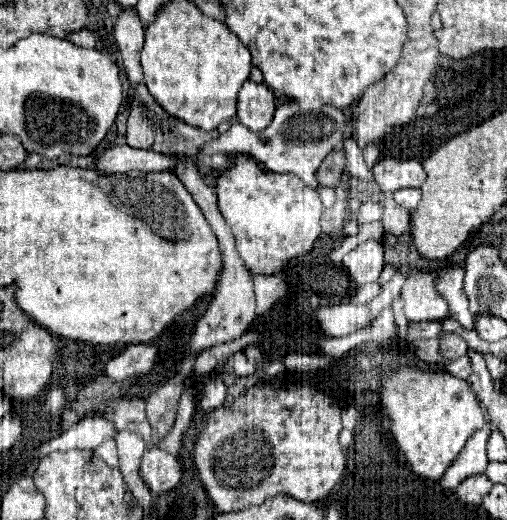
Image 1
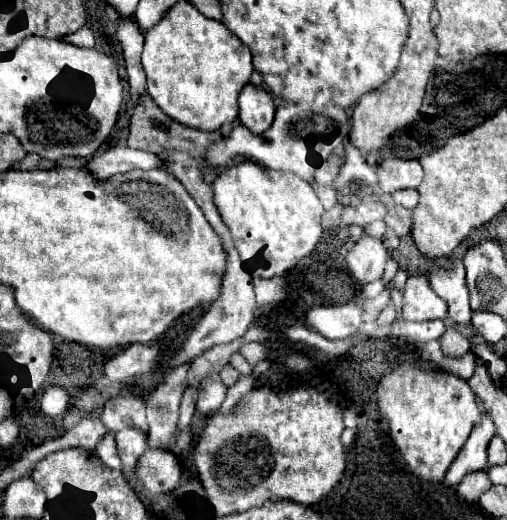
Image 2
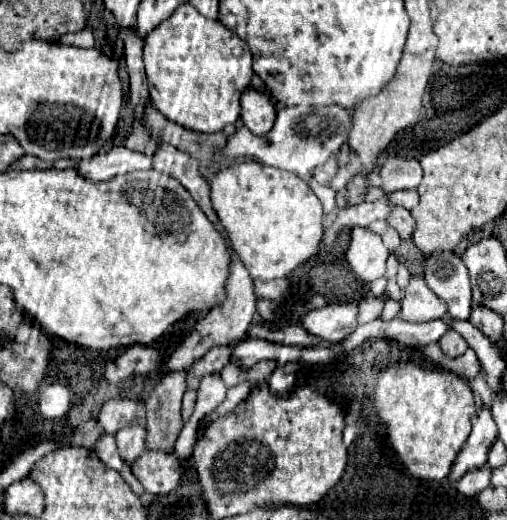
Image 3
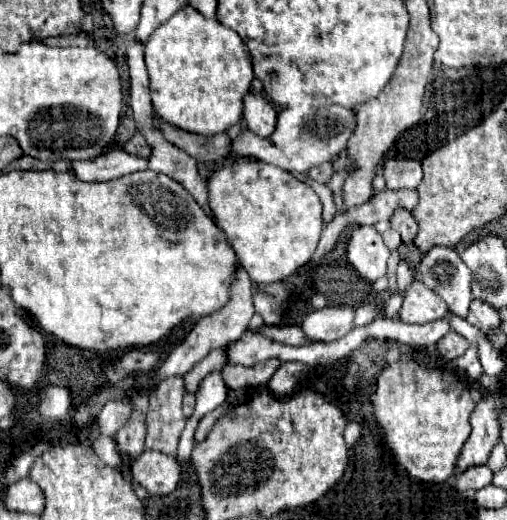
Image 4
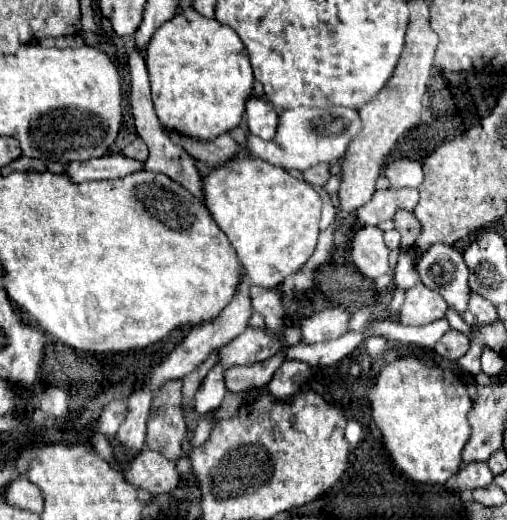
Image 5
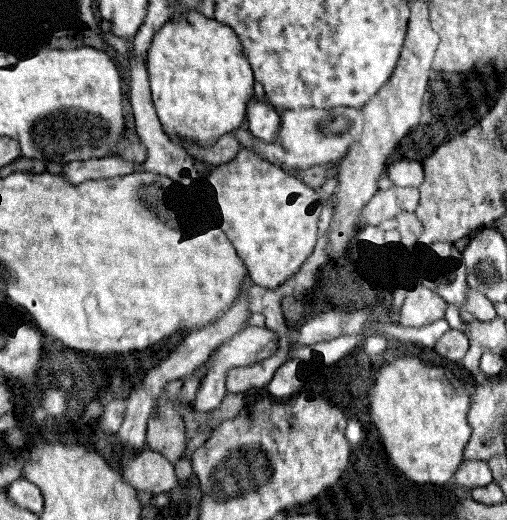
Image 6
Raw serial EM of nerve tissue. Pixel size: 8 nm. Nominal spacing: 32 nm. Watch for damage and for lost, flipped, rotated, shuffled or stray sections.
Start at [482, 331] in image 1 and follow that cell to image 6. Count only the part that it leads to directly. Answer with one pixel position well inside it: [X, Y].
[476, 305]

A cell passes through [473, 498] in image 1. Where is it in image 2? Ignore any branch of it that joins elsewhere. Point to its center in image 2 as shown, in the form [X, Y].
[472, 487]

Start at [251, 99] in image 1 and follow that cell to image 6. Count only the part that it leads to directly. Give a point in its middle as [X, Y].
[266, 124]

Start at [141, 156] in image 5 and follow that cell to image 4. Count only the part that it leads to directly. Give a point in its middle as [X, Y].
[137, 147]

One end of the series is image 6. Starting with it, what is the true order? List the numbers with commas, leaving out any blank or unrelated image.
6, 5, 4, 3, 2, 1

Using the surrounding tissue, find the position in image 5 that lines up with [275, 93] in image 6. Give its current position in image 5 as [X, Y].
[275, 93]

